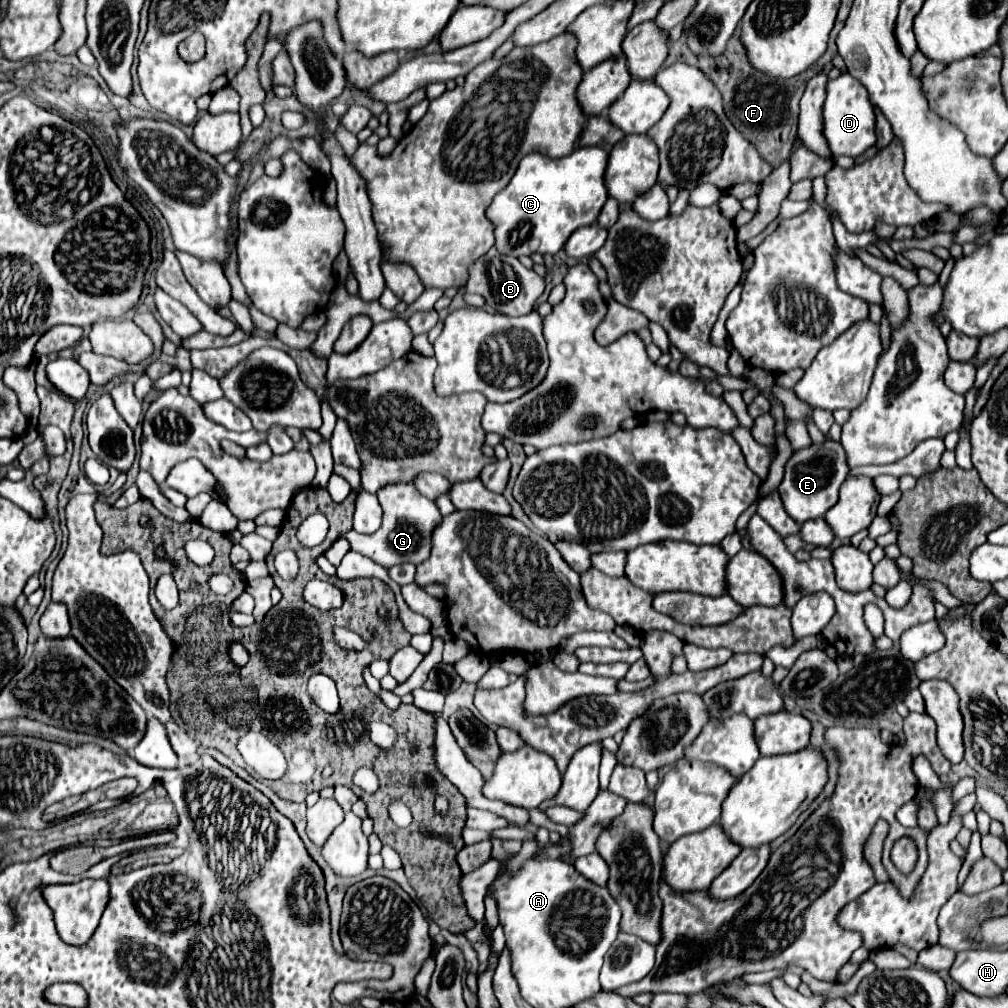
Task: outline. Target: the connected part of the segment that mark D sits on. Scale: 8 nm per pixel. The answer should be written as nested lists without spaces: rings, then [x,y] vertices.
[[[841,74],[835,80],[827,82],[827,100],[823,106],[823,118],[825,118],[825,138],[829,142],[829,148],[833,156],[861,156],[867,148],[871,148],[877,142],[875,136],[875,112],[869,102],[869,94],[863,88],[859,80],[855,80],[851,74]]]

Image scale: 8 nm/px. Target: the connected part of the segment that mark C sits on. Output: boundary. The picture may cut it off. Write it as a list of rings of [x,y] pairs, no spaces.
[[[577,148],[573,154],[557,160],[539,152],[527,154],[509,186],[487,208],[487,216],[495,222],[497,250],[515,258],[521,254],[531,256],[533,252],[557,254],[577,228],[597,220],[609,198],[603,184],[605,168],[607,152],[603,148]]]

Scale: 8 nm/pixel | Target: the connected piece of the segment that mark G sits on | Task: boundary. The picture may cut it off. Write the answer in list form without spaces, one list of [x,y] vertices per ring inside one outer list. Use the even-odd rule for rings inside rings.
[[[413,484],[383,486],[383,488],[379,488],[377,498],[383,508],[383,526],[371,536],[359,534],[359,532],[343,534],[343,538],[349,540],[351,550],[369,556],[371,560],[375,560],[377,564],[381,564],[385,568],[391,568],[391,566],[403,564],[403,562],[411,562],[411,564],[423,562],[431,550],[431,532],[433,532],[435,524],[439,524],[439,520],[441,520],[441,514],[437,510],[435,502],[425,498],[423,494],[419,494],[419,490]]]

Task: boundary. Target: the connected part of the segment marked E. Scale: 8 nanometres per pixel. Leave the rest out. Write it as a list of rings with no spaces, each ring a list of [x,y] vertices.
[[[827,438],[823,444],[811,444],[807,448],[795,450],[785,464],[785,476],[783,482],[779,484],[779,494],[787,514],[799,524],[825,516],[825,512],[837,502],[839,488],[847,476],[849,476],[847,456],[837,440]]]

